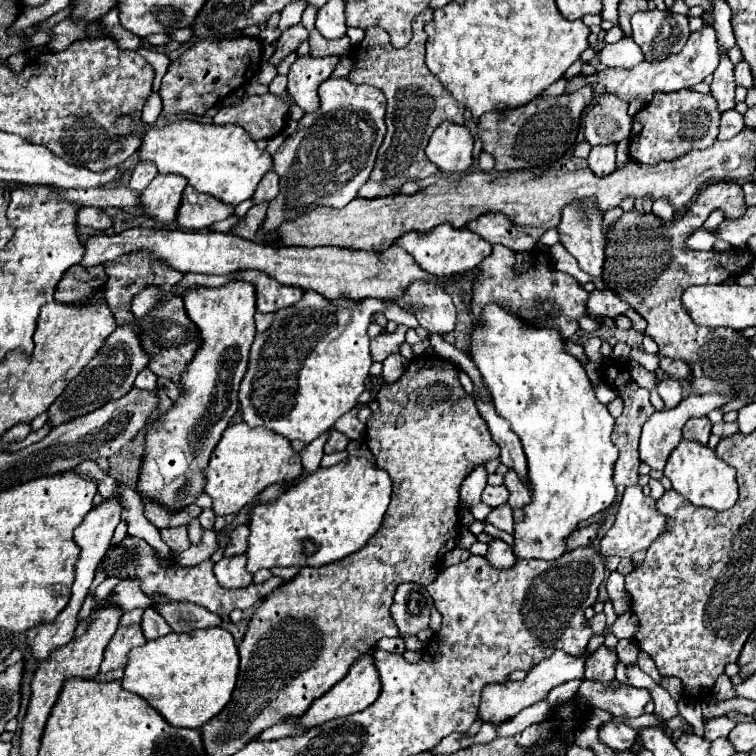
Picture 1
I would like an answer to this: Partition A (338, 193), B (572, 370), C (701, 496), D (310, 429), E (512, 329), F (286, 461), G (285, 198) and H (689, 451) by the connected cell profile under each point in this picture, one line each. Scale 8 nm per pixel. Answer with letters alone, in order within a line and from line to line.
A G
B E
C H
D
F

